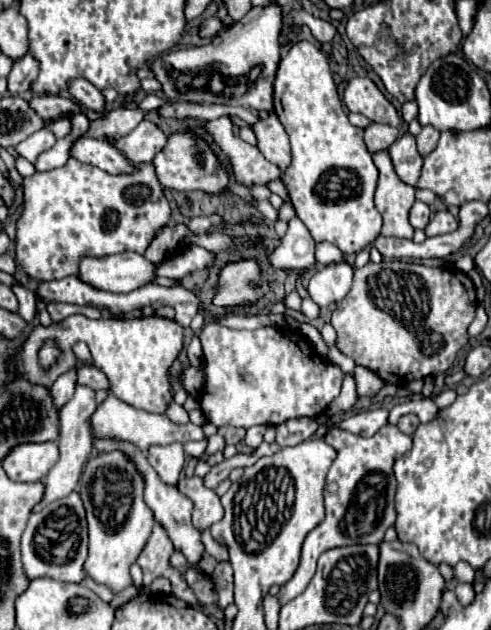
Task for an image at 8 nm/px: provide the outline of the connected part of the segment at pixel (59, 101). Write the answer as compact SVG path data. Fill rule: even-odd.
M33 96L29 106L41 116L41 118L55 118L61 112L79 112L79 106L63 96Z

